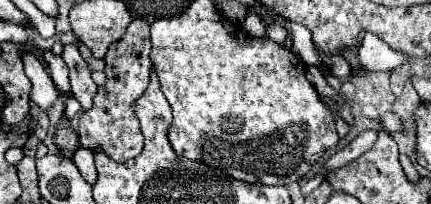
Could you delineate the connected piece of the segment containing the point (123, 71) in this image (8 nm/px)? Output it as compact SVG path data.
M133 19L127 27L127 33L119 43L109 47L105 55L105 73L107 83L99 87L99 93L89 111L83 111L79 117L79 145L89 151L103 151L117 163L125 163L133 159L133 155L141 153L143 135L139 129L139 119L133 111L137 97L149 85L151 59L149 59L151 43L149 43L149 25L145 19Z

